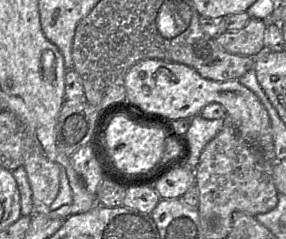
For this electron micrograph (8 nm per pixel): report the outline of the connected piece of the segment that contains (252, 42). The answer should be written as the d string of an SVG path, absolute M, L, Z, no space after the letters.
M250 18L245 27L238 31L226 31L216 38L225 51L240 56L260 56L265 47L265 32L268 20Z

